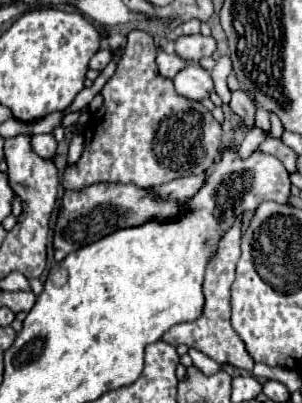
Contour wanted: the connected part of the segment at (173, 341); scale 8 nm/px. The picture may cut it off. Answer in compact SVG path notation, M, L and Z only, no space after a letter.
M237 220L233 224L233 228L221 238L215 258L207 264L205 284L203 284L203 292L205 292L203 314L195 322L173 326L171 330L167 330L163 334L163 340L171 346L179 346L179 344L195 346L195 348L203 350L207 356L211 356L213 360L217 360L219 364L229 364L229 366L251 372L255 362L253 362L253 358L249 358L249 352L245 350L245 342L241 342L239 334L231 326L231 284L235 280L235 264L241 256L239 246L241 246L241 220Z

